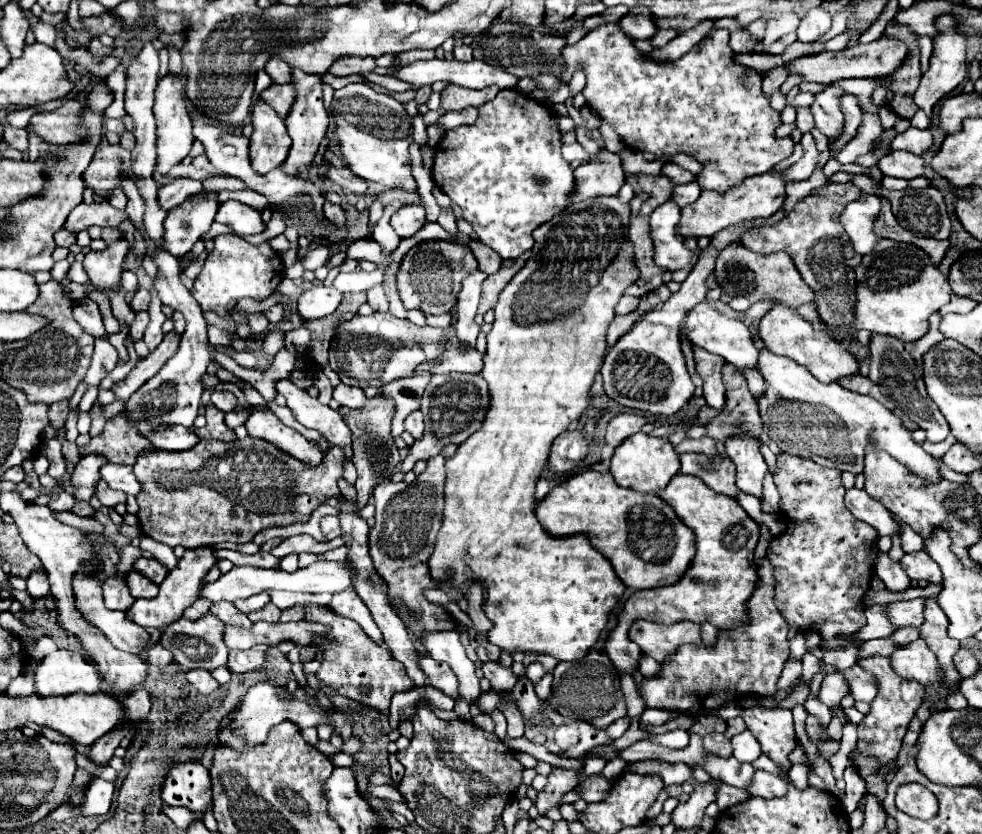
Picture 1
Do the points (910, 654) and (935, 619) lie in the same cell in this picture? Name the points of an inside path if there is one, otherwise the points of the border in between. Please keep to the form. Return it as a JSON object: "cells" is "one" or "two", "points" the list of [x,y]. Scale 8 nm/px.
{"cells":"two","points":[[920,637],[926,641],[928,648],[936,654],[941,667],[945,669],[944,684]]}

